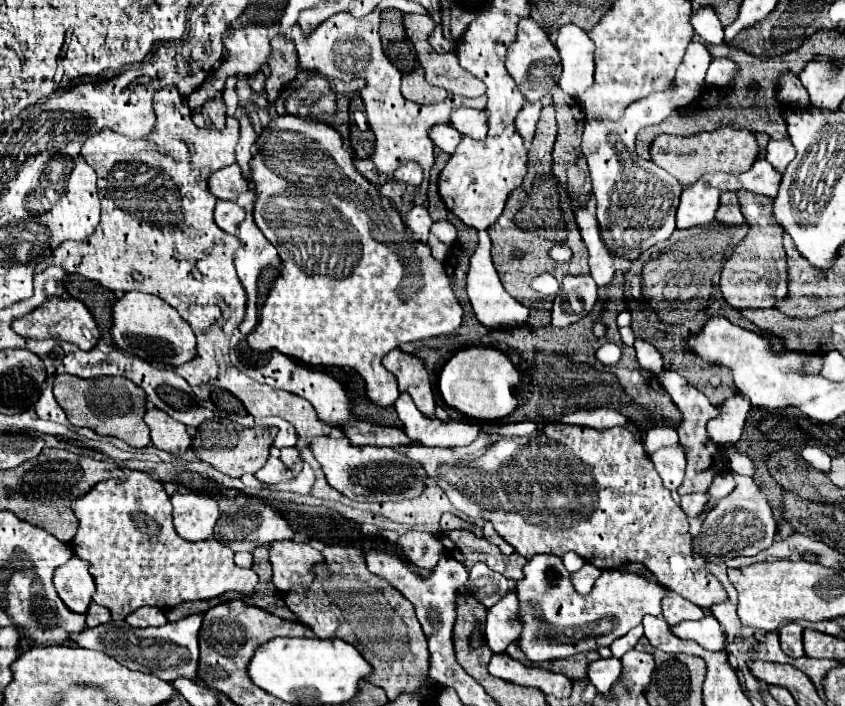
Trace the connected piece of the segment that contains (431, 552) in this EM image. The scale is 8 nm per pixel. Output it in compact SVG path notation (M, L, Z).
M409 530L399 536L397 544L403 548L403 556L421 568L435 568L439 558L445 555L445 546L437 542L437 534Z

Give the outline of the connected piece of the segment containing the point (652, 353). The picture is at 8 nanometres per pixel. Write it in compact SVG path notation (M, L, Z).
M637 340L635 342L635 350L637 350L637 360L639 366L651 374L659 374L663 370L663 362L661 362L661 354L657 352L655 346L651 346L649 342Z

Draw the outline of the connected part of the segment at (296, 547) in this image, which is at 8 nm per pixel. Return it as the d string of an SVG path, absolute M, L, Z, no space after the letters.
M273 542L269 552L273 564L273 584L283 594L289 594L293 584L309 586L315 576L313 566L325 562L323 554L305 542Z

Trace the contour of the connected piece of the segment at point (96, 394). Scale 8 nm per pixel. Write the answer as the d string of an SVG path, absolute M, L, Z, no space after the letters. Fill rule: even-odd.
M59 374L53 386L55 400L65 410L73 426L85 426L101 436L115 436L125 440L133 448L149 446L149 426L145 426L145 404L147 394L143 388L123 376L101 376L101 378L77 378L73 374Z

